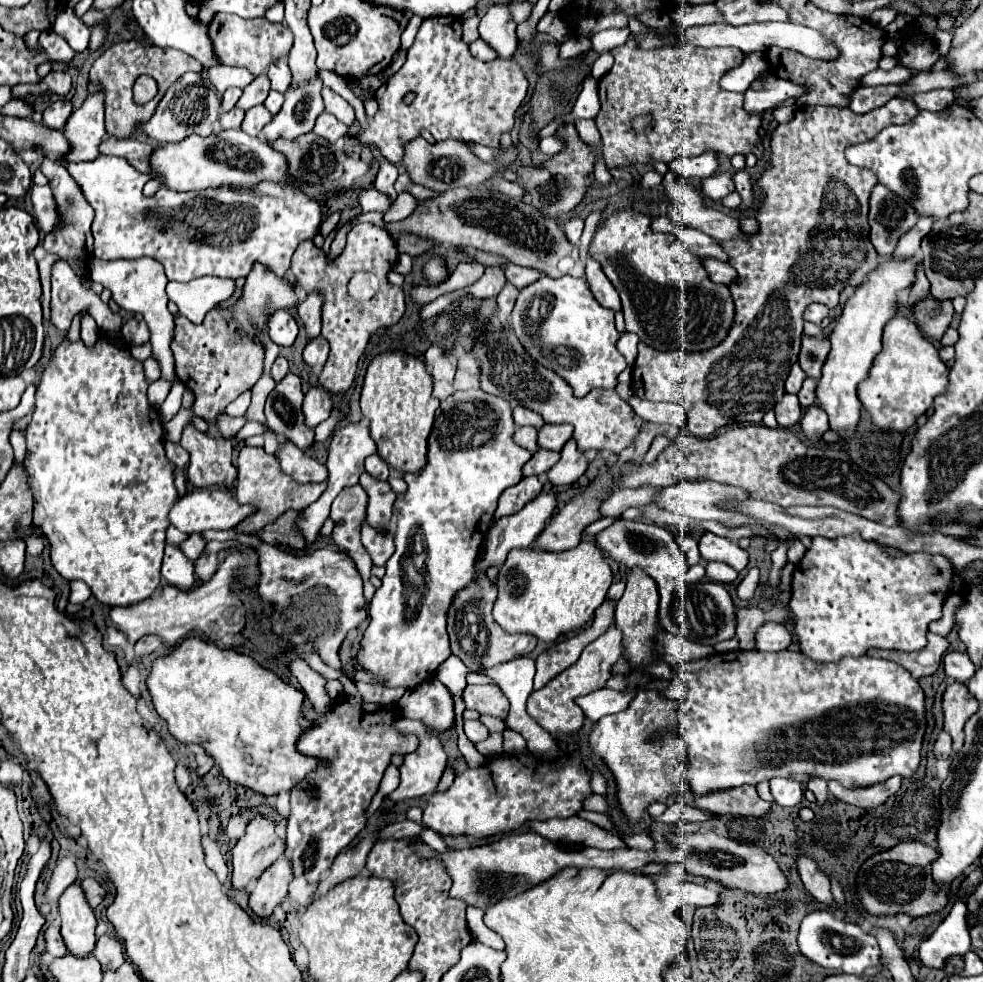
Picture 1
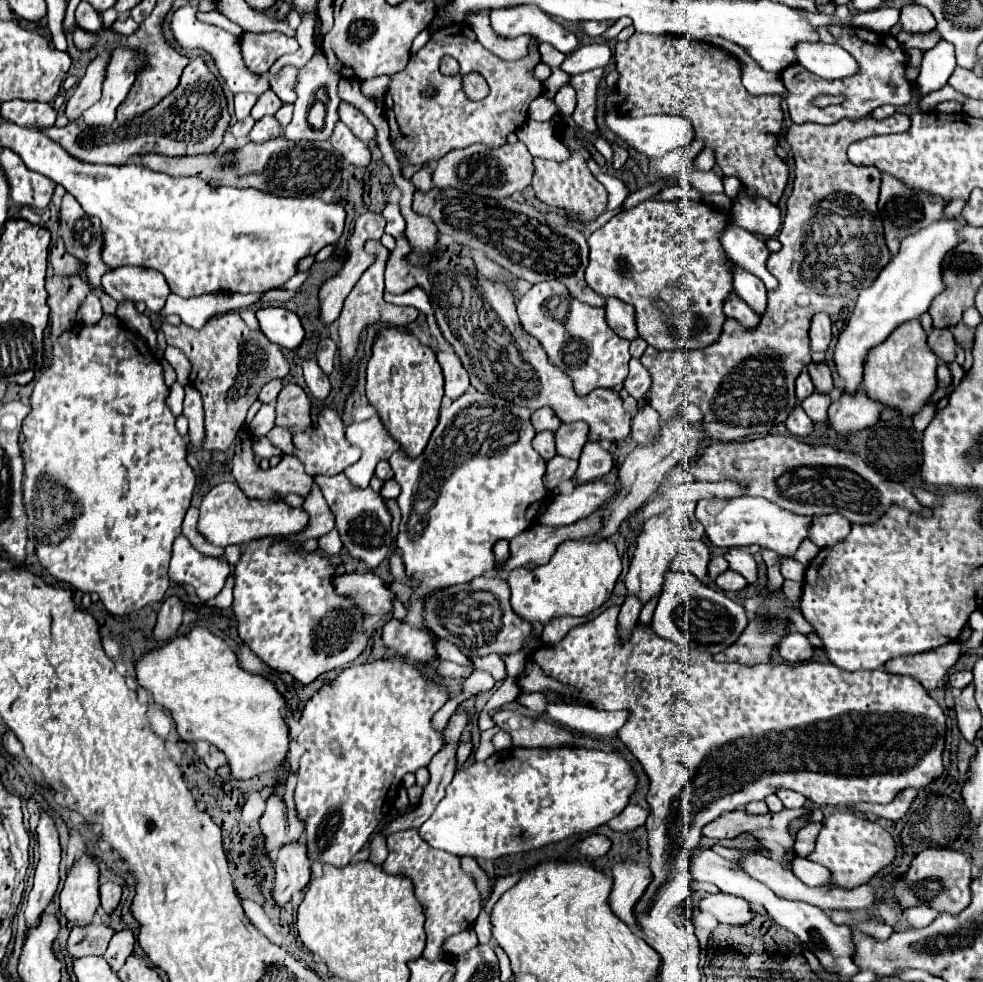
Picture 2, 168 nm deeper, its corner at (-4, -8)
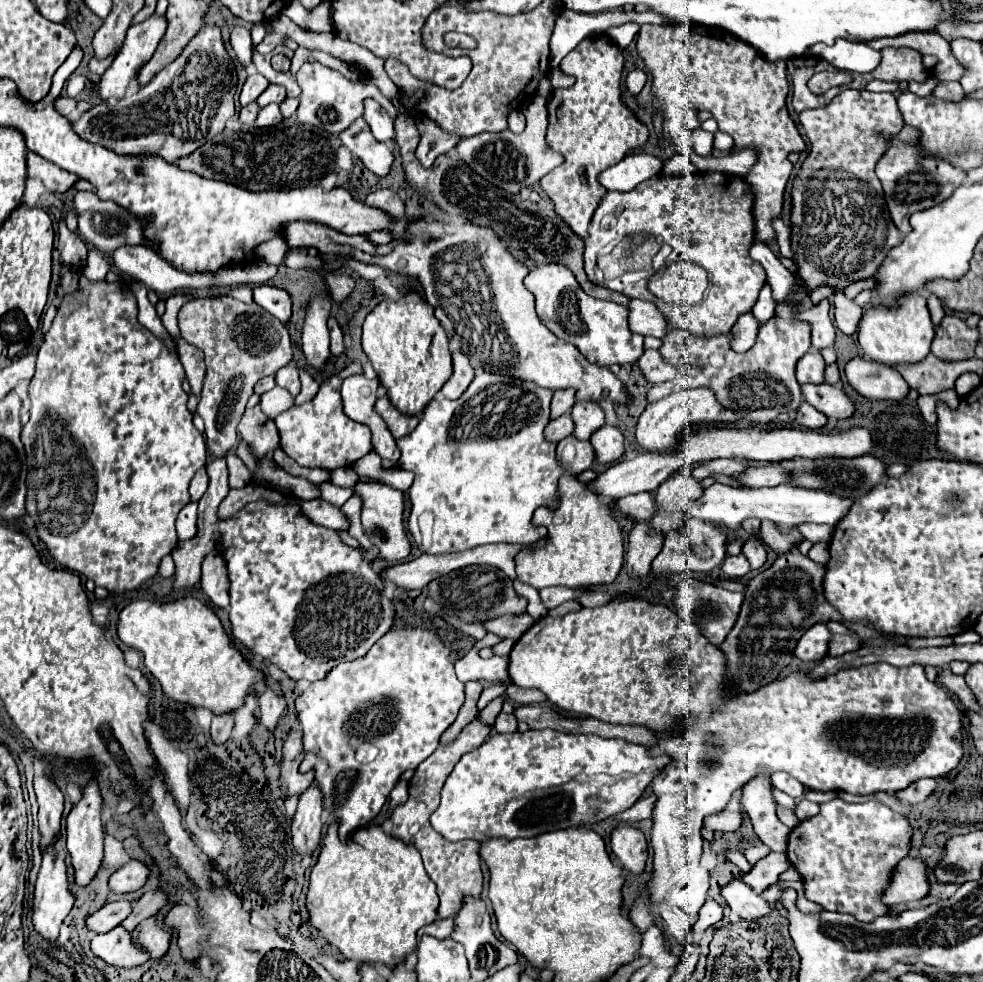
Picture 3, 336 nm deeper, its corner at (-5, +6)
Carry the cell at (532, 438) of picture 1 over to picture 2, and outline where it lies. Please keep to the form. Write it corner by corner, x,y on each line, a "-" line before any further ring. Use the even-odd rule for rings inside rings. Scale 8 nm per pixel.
537,432
533,438
533,448
539,452
543,460
551,460
555,456
555,440
553,432

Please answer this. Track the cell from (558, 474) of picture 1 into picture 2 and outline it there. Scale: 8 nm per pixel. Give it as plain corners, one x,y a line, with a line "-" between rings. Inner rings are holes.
587,442
587,444
583,446
583,450
581,450
579,468
577,468
573,480
575,480
577,484
591,482
591,480
597,480
597,478
605,476
611,468
613,468
613,458
611,458
611,454
605,452
599,442

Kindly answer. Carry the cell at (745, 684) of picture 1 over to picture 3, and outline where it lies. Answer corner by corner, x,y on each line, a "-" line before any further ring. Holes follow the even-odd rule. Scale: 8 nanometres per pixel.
626,600
626,602
612,602
600,608
584,608
572,614
566,614
562,618
552,618
552,616
544,616
540,620
534,622
534,626
522,634
522,638
516,642
514,650
510,652
510,678
514,684
522,686
522,688
538,688
542,690
548,700
568,712
578,712
578,714
586,714
604,722
612,722
612,724
640,724
640,726
648,726
654,732
664,732
668,730
668,726
672,722
676,722
676,716
680,714
690,714
690,730
684,734
672,734
666,736
664,740
660,740
660,744
652,746
652,754
668,754
672,758
672,764
666,766
662,770
660,776
654,778
652,788
654,794
658,796
658,802
654,806
654,826
652,826
652,848
654,848
654,874
652,880
648,884
648,894
652,894
652,914
656,916
656,924
658,928
662,928
666,932
668,938
668,946
670,950
682,958
684,954
684,946
688,944
688,936
692,938
692,927
694,918
702,907
707,897
707,891
710,884
710,873
701,865
702,856
702,820
708,814
716,814
720,812
728,802
734,790
742,788
750,778
758,776
758,774
774,774
774,772
788,772
790,776
794,776
796,780
800,780
806,788
810,790
820,790
820,792
828,792
828,790
836,790
836,792
850,792
850,794
872,794
872,792
898,792
908,788
912,782
920,780
920,778
940,778
948,772
952,772
962,756
964,756
964,748
962,748
962,712
958,710
958,706
952,702
952,698
948,696
948,692
936,684
930,682
924,674
924,668
914,664
908,668
896,668
890,664
870,664
870,666
860,666
860,668
850,668
850,670
840,670
838,674
826,676
822,680
810,680
806,676
806,672
796,672
784,680
776,680
764,688
758,688
756,692
750,694
740,694
740,696
724,696
724,654
710,644
692,622
680,620
676,616
676,612
672,612
666,606
654,606
646,600
-
688,654
692,658
692,664
680,664
678,656

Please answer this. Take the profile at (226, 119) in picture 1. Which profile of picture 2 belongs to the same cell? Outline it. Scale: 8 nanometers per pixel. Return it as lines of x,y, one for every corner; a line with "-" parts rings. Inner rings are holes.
247,116
247,118
239,120
239,122
235,122
229,130
231,130
231,134
233,134
235,138
245,138
245,136
251,132
253,124
255,124
255,120
253,120
251,116

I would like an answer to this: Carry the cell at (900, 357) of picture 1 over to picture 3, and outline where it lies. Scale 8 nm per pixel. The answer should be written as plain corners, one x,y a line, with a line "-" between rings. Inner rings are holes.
920,292
912,296
904,296
896,308
866,308
860,326
858,326
858,342
864,350
864,356
888,366
900,362
920,362
930,354
930,344
934,338
934,324
930,320
930,312
926,306
926,298

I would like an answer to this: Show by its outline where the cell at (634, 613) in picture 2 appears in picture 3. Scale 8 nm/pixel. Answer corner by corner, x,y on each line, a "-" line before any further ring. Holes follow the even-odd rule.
646,520
632,526
626,550
626,568
632,578
644,578
650,572
650,564
660,554
662,542
662,536
652,536
652,532
648,532

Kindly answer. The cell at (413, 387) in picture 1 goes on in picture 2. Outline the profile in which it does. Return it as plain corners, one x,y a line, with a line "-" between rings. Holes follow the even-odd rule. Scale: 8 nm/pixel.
395,328
383,330
373,344
373,352
367,364
367,400
377,410
385,430
391,434
391,438
395,438
401,444
409,458
417,458
425,450
439,416
441,398
443,398
443,374
435,360
433,350
423,346
409,332
401,332

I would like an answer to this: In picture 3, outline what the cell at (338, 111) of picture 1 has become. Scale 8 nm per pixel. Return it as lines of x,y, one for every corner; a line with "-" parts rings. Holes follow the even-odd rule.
366,100
364,102
364,120
368,122
372,134
380,142
390,142
394,140
394,118
388,116
388,112
376,102
376,100

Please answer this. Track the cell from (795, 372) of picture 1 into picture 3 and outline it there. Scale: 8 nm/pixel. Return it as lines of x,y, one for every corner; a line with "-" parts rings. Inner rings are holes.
808,352
796,366
798,384
822,384
824,382
824,358
820,352

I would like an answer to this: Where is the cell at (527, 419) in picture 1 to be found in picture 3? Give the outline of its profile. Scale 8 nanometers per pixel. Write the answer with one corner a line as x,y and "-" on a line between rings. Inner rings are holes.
574,388
556,390
554,398
552,398
552,418
560,418
564,414
570,414
574,404
576,404
576,390

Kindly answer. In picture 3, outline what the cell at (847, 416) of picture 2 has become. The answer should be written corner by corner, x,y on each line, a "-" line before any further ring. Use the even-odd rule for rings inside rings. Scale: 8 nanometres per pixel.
854,358
846,364
850,386
872,400
904,400
910,392
908,382
886,364
876,364
868,358

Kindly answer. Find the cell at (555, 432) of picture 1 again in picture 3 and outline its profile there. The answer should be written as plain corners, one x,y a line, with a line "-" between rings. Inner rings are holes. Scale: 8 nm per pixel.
592,400
576,402
576,406
572,408
572,420
576,424
574,436
578,440
588,440
592,432
604,426
604,410
600,408
598,402

